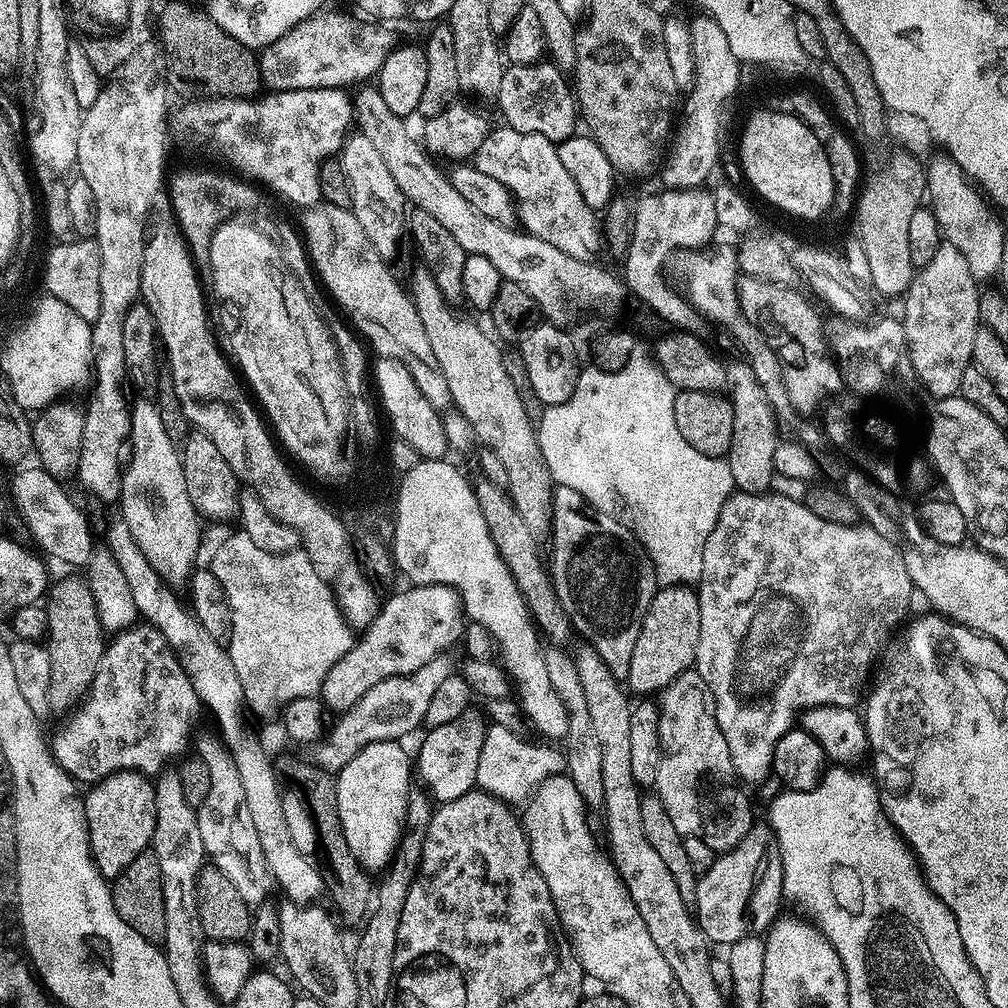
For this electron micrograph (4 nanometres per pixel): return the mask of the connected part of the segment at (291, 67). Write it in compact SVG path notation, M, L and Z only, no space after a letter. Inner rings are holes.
M321 10L298 22L282 38L259 53L260 78L275 91L310 90L311 88L342 88L359 85L377 75L398 39L391 27L380 22L369 22L348 12ZM368 23L368 24L367 24ZM359 80L364 80L360 81ZM269 84L269 86L268 86Z

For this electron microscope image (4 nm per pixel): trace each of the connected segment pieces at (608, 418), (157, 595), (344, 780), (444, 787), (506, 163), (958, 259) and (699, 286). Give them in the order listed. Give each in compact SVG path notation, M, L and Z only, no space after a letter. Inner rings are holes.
M637 350L630 358L630 362L626 362L626 366L622 366L622 370L617 372L603 372L591 366L585 367L576 377L574 394L570 394L570 398L566 398L566 402L547 405L544 413L538 419L536 429L538 446L542 450L542 458L546 458L546 466L552 475L553 485L578 490L578 494L582 494L582 498L586 498L586 502L590 502L590 506L602 510L602 514L610 514L610 518L614 518L614 522L622 522L622 526L626 526L626 530L635 534L648 557L652 559L652 565L656 571L656 583L660 586L669 584L692 586L699 581L702 574L702 550L706 546L706 538L710 538L710 530L714 530L722 506L734 491L727 459L698 454L698 450L694 450L694 446L690 446L690 442L686 442L686 438L682 438L682 434L678 434L678 422L674 422L674 398L677 391L678 389L670 382L670 378L666 378L666 374L655 359L649 353L647 356L644 350Z
M121 519L108 528L108 546L110 554L120 565L126 582L130 582L130 594L134 597L137 613L152 627L157 628L166 638L166 642L176 651L182 670L192 679L196 696L205 709L216 715L219 735L234 758L234 766L238 766L238 774L242 777L242 787L246 793L246 807L250 809L250 818L254 822L254 831L258 834L258 842L262 845L262 854L266 854L266 866L270 870L273 881L284 887L289 901L294 904L311 905L325 895L326 885L319 867L316 868L300 853L298 845L292 841L292 832L288 829L288 816L284 813L284 800L280 797L278 768L268 757L260 736L248 725L246 705L242 692L242 682L238 679L238 670L234 670L234 662L230 658L225 645L214 642L206 631L206 626L198 622L191 607L175 596L173 585L159 576L150 562L146 562L146 554L138 550L138 542L134 542L134 534Z
M387 740L374 742L366 746L338 773L335 773L336 789L338 790L338 818L342 818L342 834L346 834L346 846L350 846L350 854L358 858L358 862L369 873L379 873L387 869L396 854L396 847L400 845L400 835L404 833L404 819L406 818L406 802L408 793L413 787L414 768L408 765L408 752L403 743Z
M469 711L464 712L454 722L446 722L443 726L429 729L420 746L418 752L418 762L416 761L416 770L421 778L429 785L426 785L431 795L440 802L453 800L461 797L462 794L473 791L476 785L479 755L482 754L482 742L485 741L485 730L487 723L482 722L478 716L472 716Z
M507 126L499 127L493 127L482 146L478 146L474 166L482 170L482 174L490 174L490 178L498 178L498 182L508 187L518 205L519 223L528 235L542 238L542 242L550 242L550 246L558 246L558 250L570 254L570 258L595 261L600 252L600 232L602 236L601 221L600 224L596 221L597 209L586 206L574 178L570 178L566 166L562 166L558 159L556 144L542 138L542 134L526 134Z
M947 242L941 243L934 258L912 277L912 284L903 293L904 337L908 343L908 362L911 371L916 374L923 386L935 397L954 396L961 391L966 370L973 363L974 346L981 331L980 323L980 293L982 291L978 279L970 272L969 263L962 256L961 251Z
M726 248L722 252L722 260L711 260L711 258L702 254L706 253L700 250L686 250L681 253L682 268L686 271L687 284L696 291L690 296L690 301L699 313L710 319L715 325L722 325L730 328L731 334L736 338L737 344L745 353L745 359L749 362L759 380L762 388L766 390L766 397L772 404L776 414L782 413L783 408L789 407L786 386L782 378L781 363L778 362L774 350L769 348L765 335L758 330L756 324L751 323L746 318L741 309L739 300L739 261L735 249Z

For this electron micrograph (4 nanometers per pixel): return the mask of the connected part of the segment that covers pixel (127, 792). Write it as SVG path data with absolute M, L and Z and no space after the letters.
M123 770L105 776L87 792L83 801L92 857L104 879L111 882L134 858L149 851L156 821L156 785L145 773Z

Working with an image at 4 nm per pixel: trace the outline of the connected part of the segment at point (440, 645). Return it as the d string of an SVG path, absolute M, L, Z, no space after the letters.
M418 584L408 586L405 592L396 592L385 599L379 614L373 618L368 627L363 629L359 638L353 643L352 649L338 660L324 679L322 699L333 713L345 712L370 686L382 682L391 676L405 676L430 662L438 655L447 653L452 643L463 637L466 627L464 604L460 600L460 593L449 584Z

